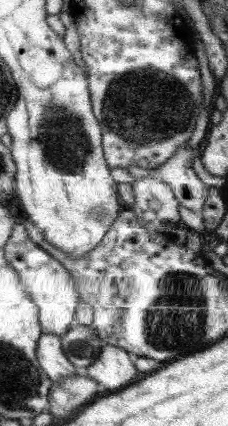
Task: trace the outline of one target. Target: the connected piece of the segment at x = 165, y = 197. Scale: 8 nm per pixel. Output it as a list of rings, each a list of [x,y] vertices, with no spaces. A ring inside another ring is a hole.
[[[144,177],[132,184],[136,202],[132,210],[137,214],[143,227],[147,229],[172,233],[166,223],[176,225],[176,233],[183,230],[179,217],[179,202],[174,198],[171,188],[162,181]]]

